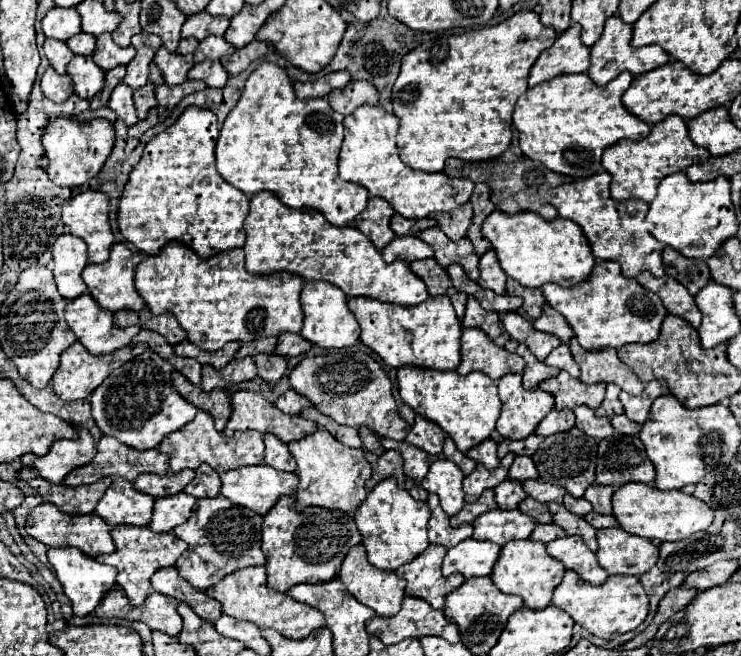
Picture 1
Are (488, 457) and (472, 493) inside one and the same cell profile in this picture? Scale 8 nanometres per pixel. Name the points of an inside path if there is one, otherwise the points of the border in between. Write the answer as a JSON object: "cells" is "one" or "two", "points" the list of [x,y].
{"cells":"two","points":[[478,464],[484,465],[485,467],[487,467],[487,469],[496,469],[499,466],[500,460]]}

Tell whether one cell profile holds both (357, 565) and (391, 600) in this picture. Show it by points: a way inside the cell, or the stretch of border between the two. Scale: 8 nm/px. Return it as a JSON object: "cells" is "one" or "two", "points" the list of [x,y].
{"cells":"one","points":[[374,582]]}

